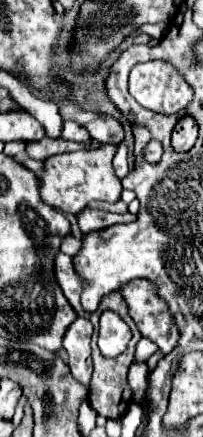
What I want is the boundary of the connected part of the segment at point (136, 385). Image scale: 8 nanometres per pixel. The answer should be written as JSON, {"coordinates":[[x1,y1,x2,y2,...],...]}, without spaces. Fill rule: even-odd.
{"coordinates":[[142,362,142,364,132,364,130,366,130,372,128,372,128,382,130,382,130,386,132,386,132,392,134,392,134,400,144,408,144,410,148,410,146,408,146,404,144,404,144,396,146,396,146,388,148,388,148,366]]}

